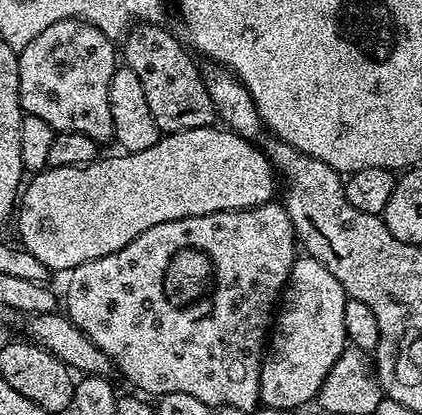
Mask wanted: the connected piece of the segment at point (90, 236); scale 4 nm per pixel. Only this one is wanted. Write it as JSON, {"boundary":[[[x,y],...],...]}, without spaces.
{"boundary":[[[225,126],[167,132],[159,135],[158,141],[152,146],[148,146],[148,150],[126,152],[118,155],[122,156],[103,155],[84,166],[64,166],[63,168],[47,166],[43,172],[33,173],[29,177],[28,183],[21,189],[20,203],[16,208],[18,236],[22,239],[19,240],[21,247],[28,249],[34,257],[40,258],[40,262],[44,262],[44,266],[51,273],[62,272],[61,274],[66,274],[69,273],[70,269],[80,266],[84,262],[92,262],[92,258],[104,258],[104,254],[116,254],[116,250],[124,250],[124,246],[128,246],[128,242],[132,242],[132,238],[140,238],[140,234],[144,234],[144,230],[152,230],[152,226],[160,226],[160,222],[172,222],[173,220],[192,218],[200,214],[216,214],[228,210],[255,208],[257,204],[269,204],[275,199],[276,173],[273,166],[270,165],[270,159],[267,158],[265,151],[257,143],[245,140],[243,136],[237,136],[235,132],[231,132]]]}

